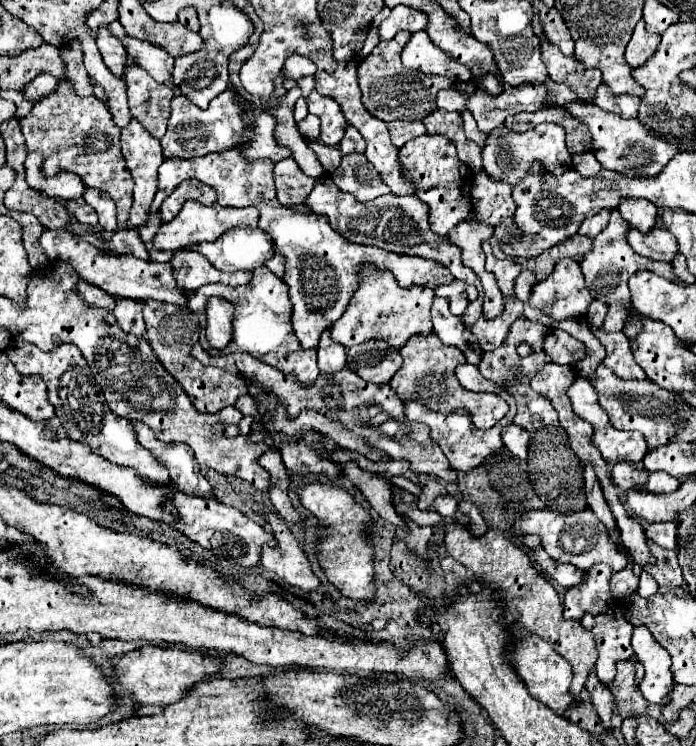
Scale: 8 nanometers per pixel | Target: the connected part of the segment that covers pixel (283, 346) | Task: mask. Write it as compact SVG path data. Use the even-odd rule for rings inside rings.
M260 266L258 270L252 272L252 280L246 286L230 288L222 284L206 284L198 288L194 294L188 296L186 308L202 308L202 318L204 318L204 306L210 296L220 296L236 304L236 314L232 320L234 332L228 352L246 352L258 358L260 362L268 362L270 366L278 368L282 374L294 374L294 378L302 386L310 386L318 378L320 372L316 366L316 350L302 350L290 326L288 286L282 278L272 274L266 266Z

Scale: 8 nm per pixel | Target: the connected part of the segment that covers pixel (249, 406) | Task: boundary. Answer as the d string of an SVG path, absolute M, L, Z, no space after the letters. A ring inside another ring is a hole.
M242 396L242 398L238 398L238 402L236 402L236 408L244 414L244 416L256 416L256 406L254 406L254 400L252 400L252 396Z

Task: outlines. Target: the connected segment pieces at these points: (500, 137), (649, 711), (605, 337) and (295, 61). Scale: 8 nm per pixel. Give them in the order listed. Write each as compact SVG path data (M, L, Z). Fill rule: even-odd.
M538 124L536 128L522 134L510 134L504 126L498 126L498 130L488 134L486 148L482 150L482 160L484 160L484 170L492 178L506 178L506 182L512 182L512 186L514 182L522 180L522 174L530 170L530 164L534 160L542 162L542 166L552 174L564 174L566 170L572 168L572 156L566 150L564 130L562 126L556 124Z
M622 660L616 666L616 678L610 686L610 692L616 700L616 710L622 718L638 718L638 716L652 716L660 718L660 708L668 702L664 698L662 704L650 704L642 698L642 694L634 686L634 666L630 666L630 660Z
M592 328L600 344L606 348L604 364L618 374L622 380L644 380L644 370L636 364L630 348L630 340L622 332L602 332L600 328Z
M298 54L288 56L286 62L284 62L284 66L282 66L284 80L286 78L296 80L296 74L314 74L314 72L316 72L316 66L306 56L298 56Z

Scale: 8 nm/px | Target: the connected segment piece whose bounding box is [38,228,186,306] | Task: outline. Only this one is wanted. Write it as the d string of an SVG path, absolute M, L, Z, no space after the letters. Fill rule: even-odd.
M44 228L38 242L40 242L44 254L48 254L50 260L68 262L82 280L102 288L104 292L108 292L112 296L122 294L122 298L138 298L138 300L154 298L154 300L162 300L162 302L176 304L176 306L182 306L186 302L186 292L178 290L168 264L146 262L146 260L142 262L138 258L126 258L126 256L108 254L108 252L98 254L98 250L94 250L94 246L90 242L86 242L82 236L72 234L68 230L48 230L48 228Z

